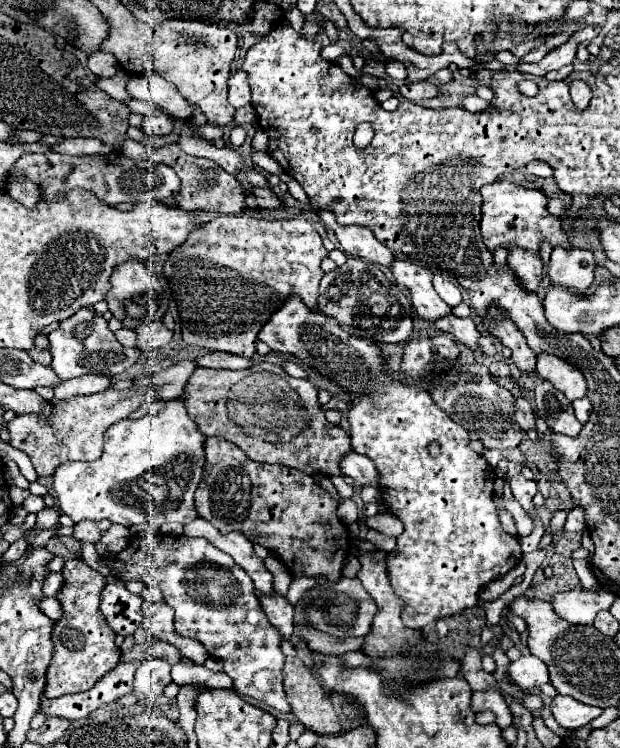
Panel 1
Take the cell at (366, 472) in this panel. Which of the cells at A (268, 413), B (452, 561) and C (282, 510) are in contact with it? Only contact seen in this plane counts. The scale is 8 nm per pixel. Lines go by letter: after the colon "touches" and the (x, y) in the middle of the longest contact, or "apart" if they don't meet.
A: touches (342, 459)
B: touches (371, 462)
C: apart

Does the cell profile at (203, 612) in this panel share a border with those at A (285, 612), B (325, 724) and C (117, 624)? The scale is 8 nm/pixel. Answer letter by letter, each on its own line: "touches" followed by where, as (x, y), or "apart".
A: touches (268, 618)
B: touches (283, 686)
C: touches (117, 577)

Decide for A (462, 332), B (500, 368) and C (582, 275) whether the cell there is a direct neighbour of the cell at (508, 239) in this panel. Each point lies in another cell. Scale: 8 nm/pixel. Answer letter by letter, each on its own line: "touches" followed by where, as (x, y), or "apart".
A: apart
B: apart
C: touches (562, 247)

